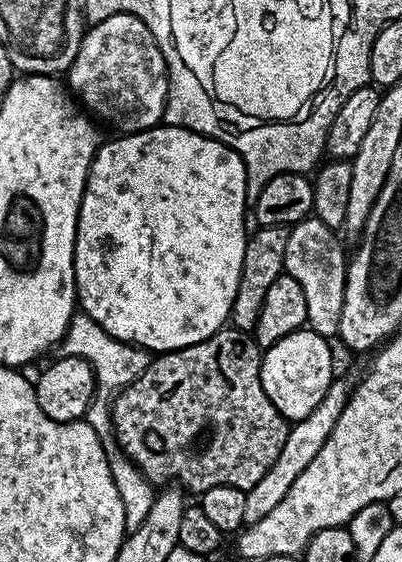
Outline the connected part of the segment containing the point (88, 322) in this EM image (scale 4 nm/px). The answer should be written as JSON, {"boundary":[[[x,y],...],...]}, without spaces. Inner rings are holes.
{"boundary":[[[77,311],[73,313],[68,329],[65,331],[62,353],[65,357],[81,357],[93,369],[93,375],[96,377],[96,390],[88,408],[86,420],[88,425],[94,427],[94,431],[100,436],[100,442],[106,451],[110,475],[114,475],[114,487],[118,487],[118,495],[122,498],[125,530],[131,531],[142,527],[146,515],[150,515],[150,507],[154,507],[157,490],[152,482],[147,481],[144,477],[144,472],[133,461],[129,461],[121,451],[120,445],[116,441],[116,435],[112,431],[112,402],[130,382],[141,377],[146,371],[150,360],[149,350],[114,339],[114,335],[102,331],[102,327],[98,327],[98,323],[94,323],[94,319],[90,319],[90,315]]]}

